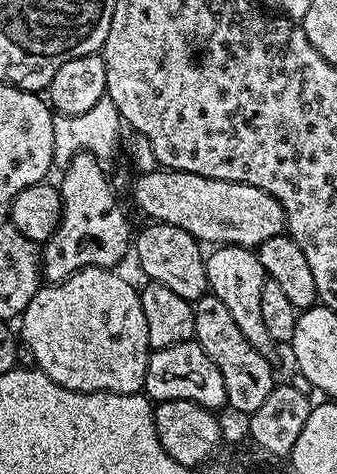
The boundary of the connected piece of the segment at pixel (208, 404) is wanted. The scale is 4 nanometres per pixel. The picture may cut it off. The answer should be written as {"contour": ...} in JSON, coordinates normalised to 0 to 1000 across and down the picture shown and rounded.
{"contour":[[[579,717],[522,724],[510,732],[460,736],[448,743],[445,764],[433,776],[427,827],[457,850],[546,842],[638,867],[656,865],[671,854],[665,797],[641,776],[641,766],[629,766],[629,757],[605,749],[605,732],[593,732]]]}

